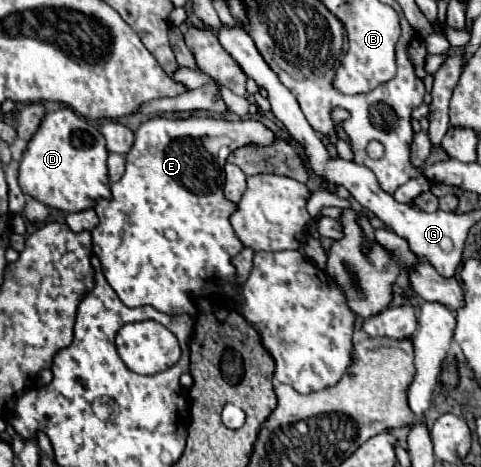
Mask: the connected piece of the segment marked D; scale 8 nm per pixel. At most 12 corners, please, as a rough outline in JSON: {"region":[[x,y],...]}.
{"region":[[69,107],[43,117],[19,187],[73,213],[109,197],[105,139]]}

